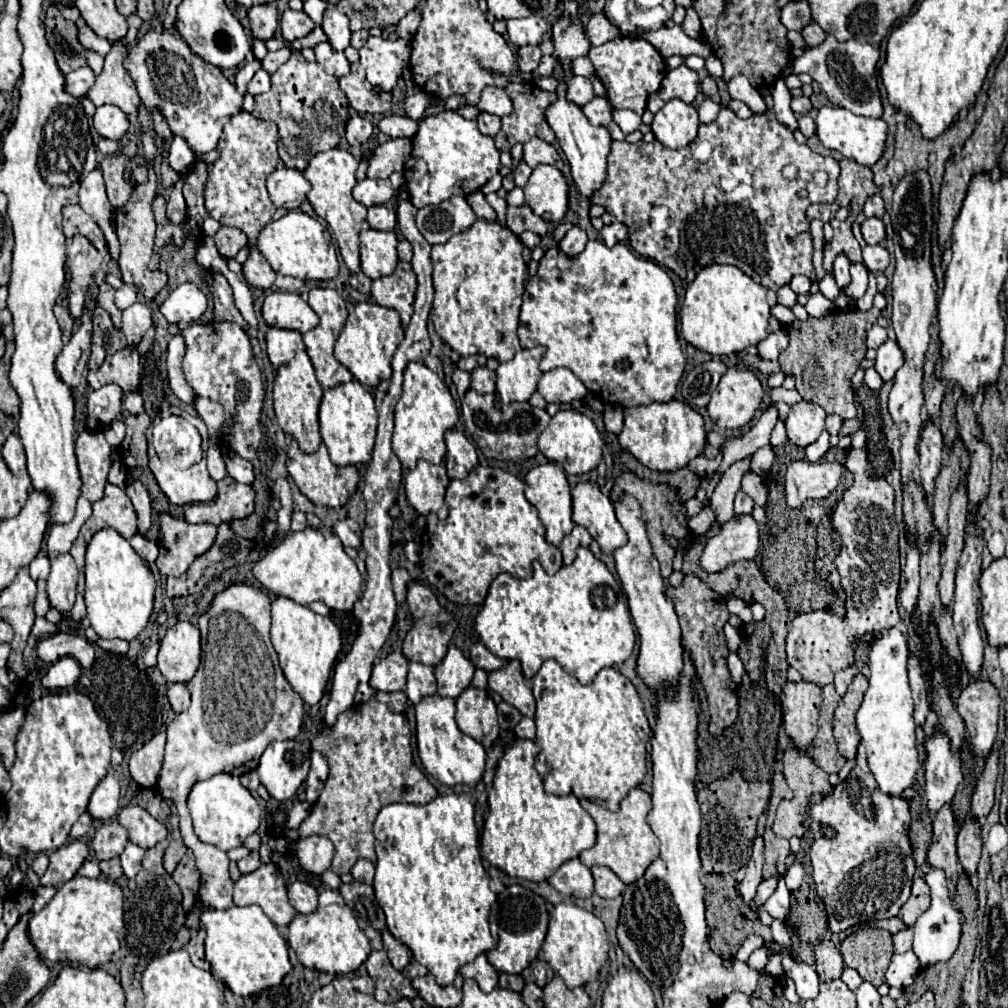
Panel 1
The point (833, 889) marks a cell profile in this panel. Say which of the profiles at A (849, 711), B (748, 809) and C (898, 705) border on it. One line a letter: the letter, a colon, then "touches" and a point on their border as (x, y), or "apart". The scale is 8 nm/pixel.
A: touches (856, 751)
B: apart
C: touches (873, 775)

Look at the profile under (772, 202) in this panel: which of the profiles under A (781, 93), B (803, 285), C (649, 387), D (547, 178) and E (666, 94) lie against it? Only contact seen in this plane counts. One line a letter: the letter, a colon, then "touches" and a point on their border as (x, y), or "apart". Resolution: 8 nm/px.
A: touches (781, 123)
B: touches (807, 277)
C: touches (646, 257)
D: apart
E: apart

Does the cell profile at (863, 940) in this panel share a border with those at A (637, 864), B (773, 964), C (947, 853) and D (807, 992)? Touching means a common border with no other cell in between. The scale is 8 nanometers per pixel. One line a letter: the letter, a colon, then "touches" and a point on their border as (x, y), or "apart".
A: apart
B: apart
C: apart
D: apart

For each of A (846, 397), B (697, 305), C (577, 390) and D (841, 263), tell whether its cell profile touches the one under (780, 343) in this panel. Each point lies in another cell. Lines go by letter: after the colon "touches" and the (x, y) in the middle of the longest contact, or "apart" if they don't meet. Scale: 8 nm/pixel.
A: touches (787, 344)
B: touches (763, 339)
C: apart
D: apart

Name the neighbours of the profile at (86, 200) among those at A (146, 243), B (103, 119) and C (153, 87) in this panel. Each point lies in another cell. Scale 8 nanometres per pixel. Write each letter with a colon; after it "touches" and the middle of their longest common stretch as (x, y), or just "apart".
A: touches (116, 233)
B: apart
C: apart

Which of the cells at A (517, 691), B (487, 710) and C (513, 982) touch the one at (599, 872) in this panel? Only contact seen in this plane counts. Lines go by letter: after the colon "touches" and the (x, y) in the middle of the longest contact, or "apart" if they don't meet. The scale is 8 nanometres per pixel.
A: apart
B: apart
C: apart

